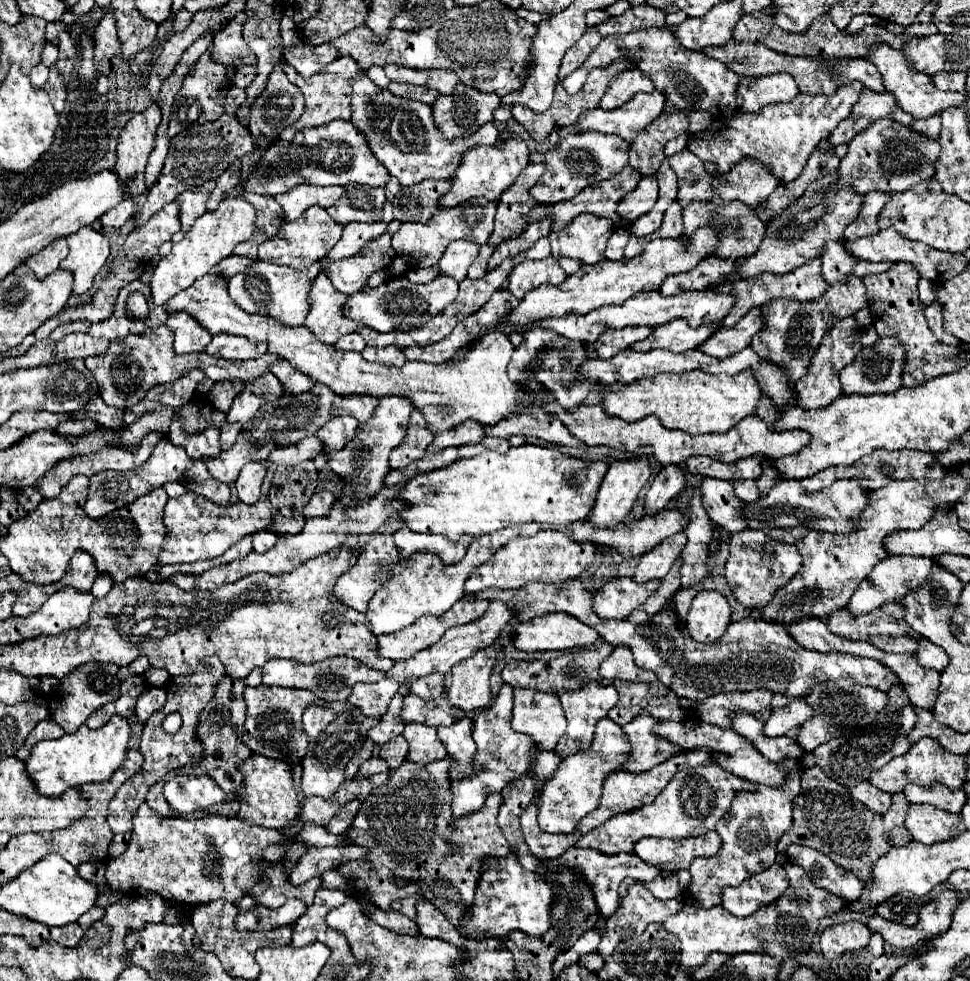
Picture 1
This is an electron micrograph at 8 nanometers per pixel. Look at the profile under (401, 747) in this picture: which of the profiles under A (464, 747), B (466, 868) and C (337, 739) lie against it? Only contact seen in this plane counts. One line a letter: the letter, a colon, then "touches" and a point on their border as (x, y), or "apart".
A: apart
B: touches (398, 766)
C: apart

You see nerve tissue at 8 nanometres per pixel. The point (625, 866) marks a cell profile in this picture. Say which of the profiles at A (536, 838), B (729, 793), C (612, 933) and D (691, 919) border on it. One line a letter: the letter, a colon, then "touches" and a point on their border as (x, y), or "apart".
A: touches (561, 855)
B: touches (606, 854)
C: touches (615, 909)
D: apart

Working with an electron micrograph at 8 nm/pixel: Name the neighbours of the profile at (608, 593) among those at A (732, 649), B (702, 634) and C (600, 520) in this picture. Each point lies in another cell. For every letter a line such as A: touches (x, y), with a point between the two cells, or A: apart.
A: touches (609, 618)
B: apart
C: apart

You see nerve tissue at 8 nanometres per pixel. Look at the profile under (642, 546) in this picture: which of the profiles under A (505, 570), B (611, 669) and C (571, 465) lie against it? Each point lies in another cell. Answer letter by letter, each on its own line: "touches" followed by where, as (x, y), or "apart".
A: touches (580, 543)
B: apart
C: touches (576, 522)

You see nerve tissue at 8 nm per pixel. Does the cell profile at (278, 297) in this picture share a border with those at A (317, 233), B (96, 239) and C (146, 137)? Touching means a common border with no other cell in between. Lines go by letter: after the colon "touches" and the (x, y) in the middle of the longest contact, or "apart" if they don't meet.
A: touches (288, 266)
B: apart
C: apart

